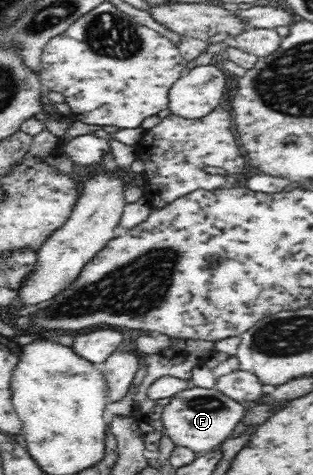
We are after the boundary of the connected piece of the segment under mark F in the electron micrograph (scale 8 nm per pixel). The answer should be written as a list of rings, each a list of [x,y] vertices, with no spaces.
[[[194,385],[171,395],[169,404],[161,409],[160,417],[165,433],[174,445],[191,449],[198,455],[226,441],[245,413],[245,404],[223,395],[215,388],[205,389]]]

